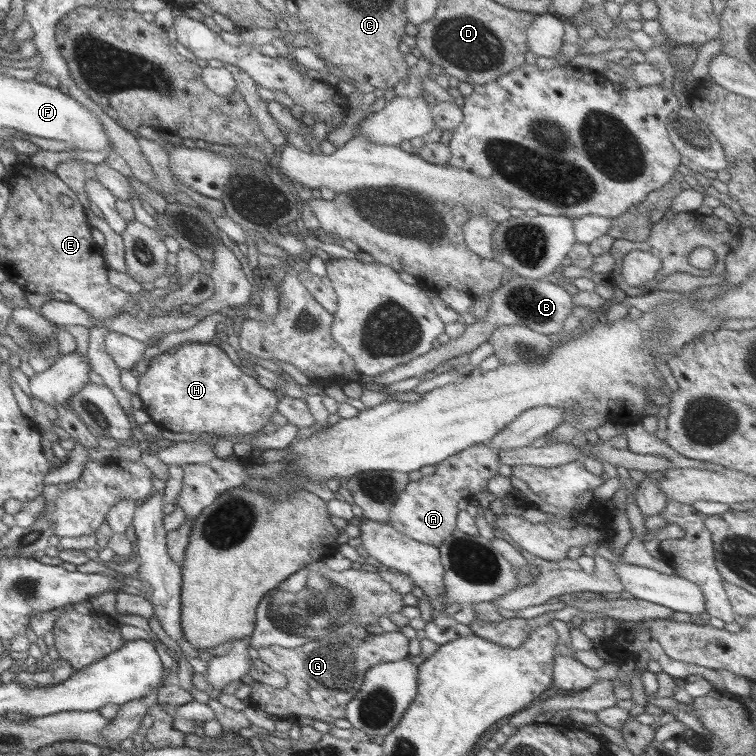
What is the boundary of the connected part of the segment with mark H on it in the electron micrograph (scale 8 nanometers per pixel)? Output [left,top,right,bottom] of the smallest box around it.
[137,343,278,437]

